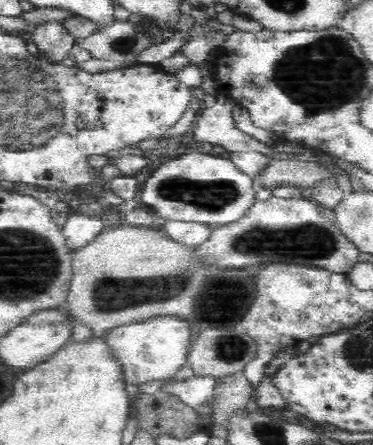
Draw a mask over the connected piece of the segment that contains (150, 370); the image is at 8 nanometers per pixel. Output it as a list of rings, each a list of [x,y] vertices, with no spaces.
[[[159,316],[113,328],[106,335],[111,348],[115,349],[118,361],[126,367],[126,381],[140,388],[148,382],[169,381],[178,370],[187,365],[194,326],[177,316]]]

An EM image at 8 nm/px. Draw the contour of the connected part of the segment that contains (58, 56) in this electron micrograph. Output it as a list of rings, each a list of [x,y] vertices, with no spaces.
[[[44,21],[36,25],[32,38],[39,48],[39,53],[54,63],[69,56],[70,49],[77,40],[58,21]]]

